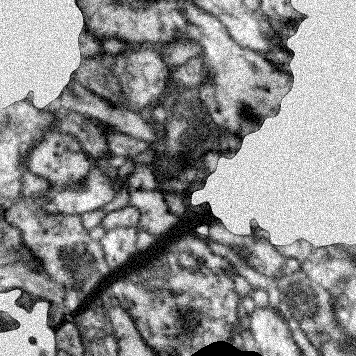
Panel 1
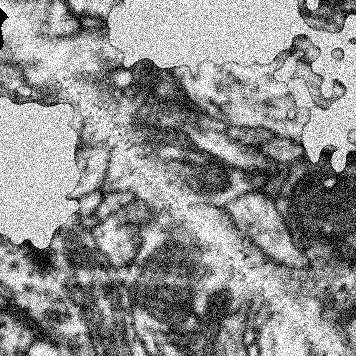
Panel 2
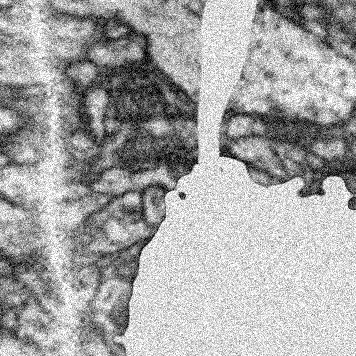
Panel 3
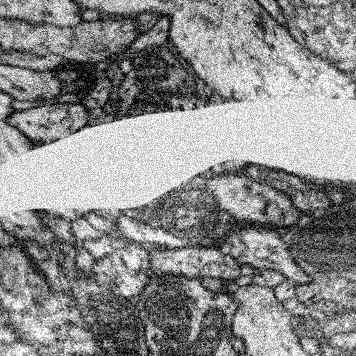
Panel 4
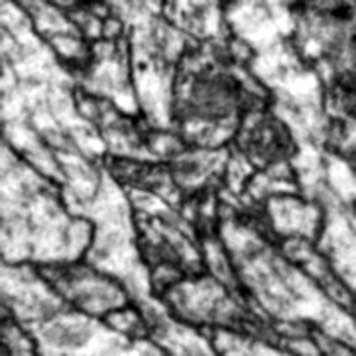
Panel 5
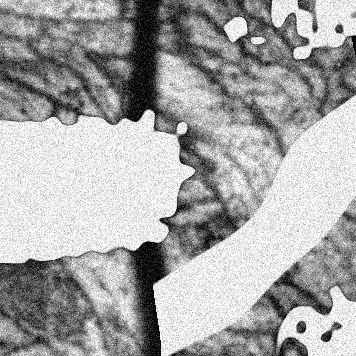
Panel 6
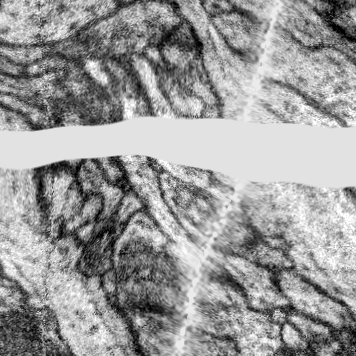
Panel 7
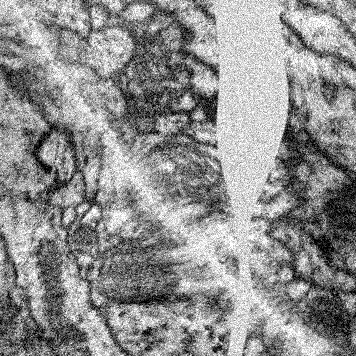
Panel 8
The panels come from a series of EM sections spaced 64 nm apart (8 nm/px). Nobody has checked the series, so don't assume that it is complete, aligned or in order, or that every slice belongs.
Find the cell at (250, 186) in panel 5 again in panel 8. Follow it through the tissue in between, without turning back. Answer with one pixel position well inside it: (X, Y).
(73, 193)

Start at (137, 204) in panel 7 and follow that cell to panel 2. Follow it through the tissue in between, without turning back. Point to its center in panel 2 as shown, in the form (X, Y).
(111, 203)

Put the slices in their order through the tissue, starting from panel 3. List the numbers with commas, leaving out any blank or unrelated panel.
3, 4, 2, 1, 8, 6, 7, 5

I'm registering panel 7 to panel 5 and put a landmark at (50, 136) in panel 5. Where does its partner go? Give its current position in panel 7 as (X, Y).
(313, 217)

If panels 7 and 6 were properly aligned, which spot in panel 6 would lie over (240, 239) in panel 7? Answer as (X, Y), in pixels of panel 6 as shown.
(195, 207)

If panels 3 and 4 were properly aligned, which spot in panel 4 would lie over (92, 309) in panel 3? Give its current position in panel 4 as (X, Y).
(143, 350)

